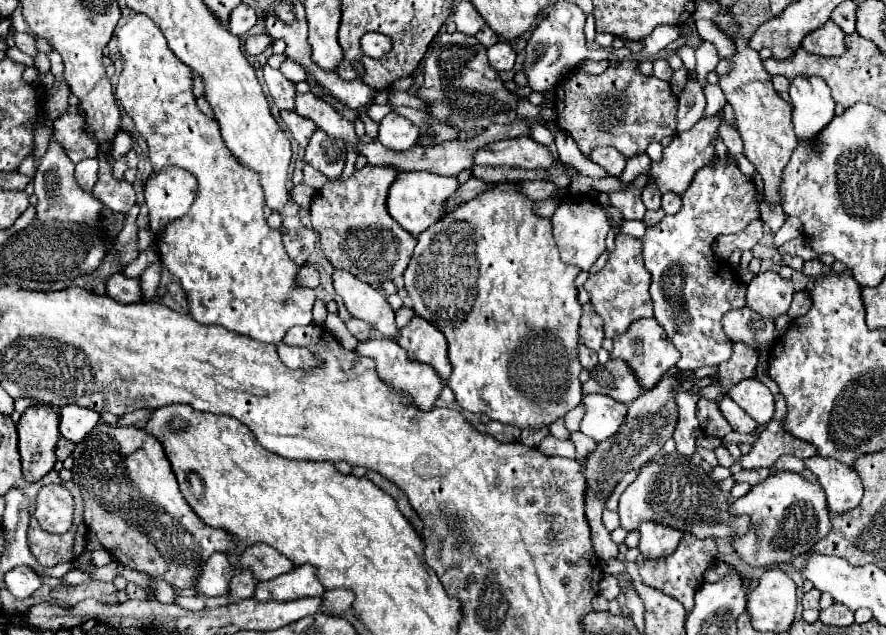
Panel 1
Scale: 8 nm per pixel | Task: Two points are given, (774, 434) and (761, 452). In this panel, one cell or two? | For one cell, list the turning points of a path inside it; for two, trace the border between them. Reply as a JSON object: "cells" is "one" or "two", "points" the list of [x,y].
{"cells":"one","points":[[768,446]]}

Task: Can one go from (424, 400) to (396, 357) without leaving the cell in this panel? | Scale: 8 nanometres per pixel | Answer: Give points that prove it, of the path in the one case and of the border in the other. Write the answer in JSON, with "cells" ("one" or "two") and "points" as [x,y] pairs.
{"cells":"one","points":[[407,379]]}

